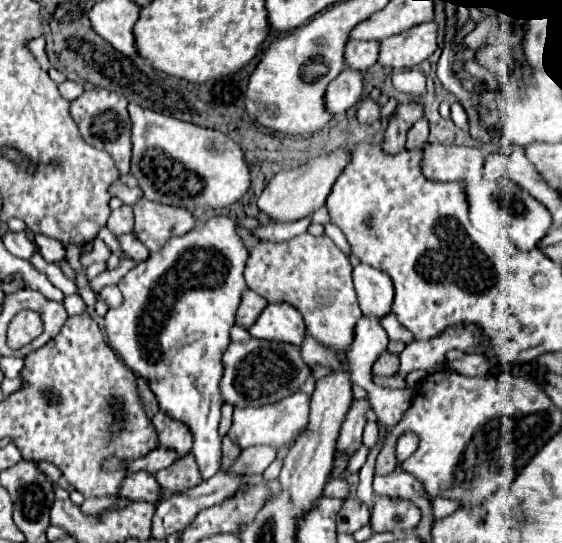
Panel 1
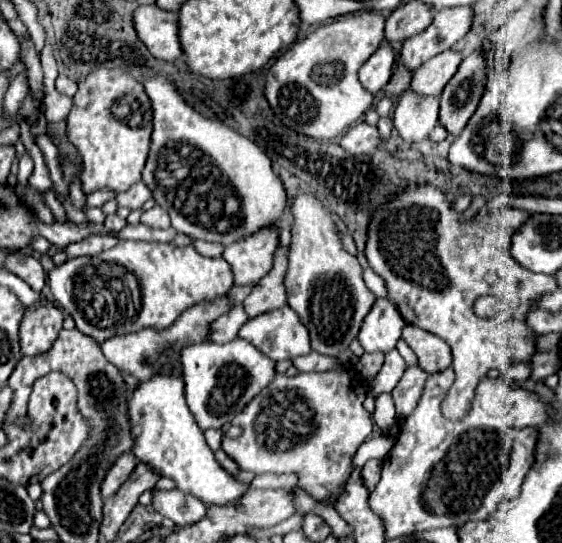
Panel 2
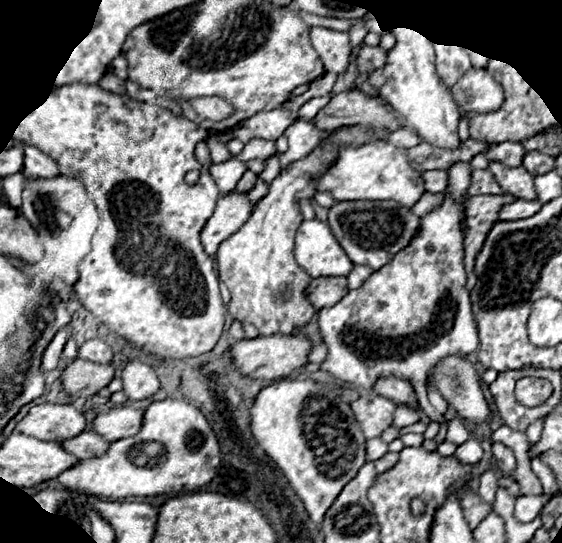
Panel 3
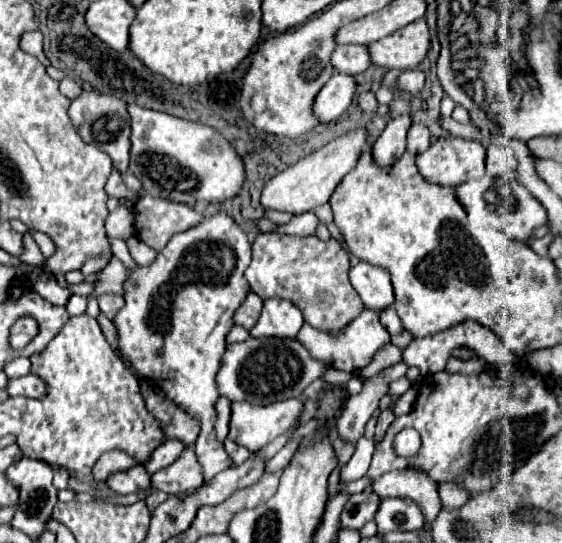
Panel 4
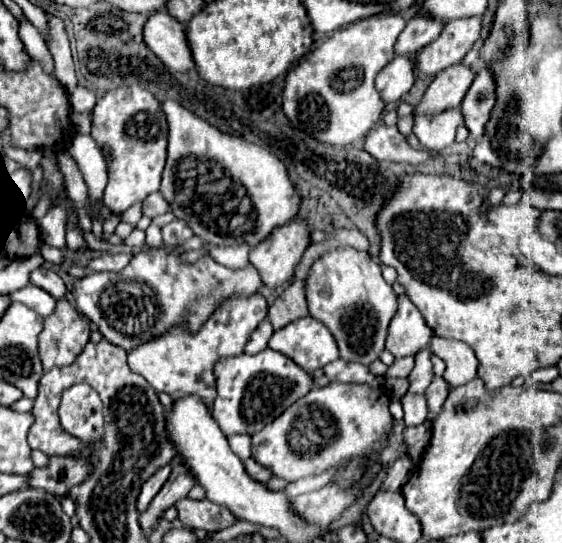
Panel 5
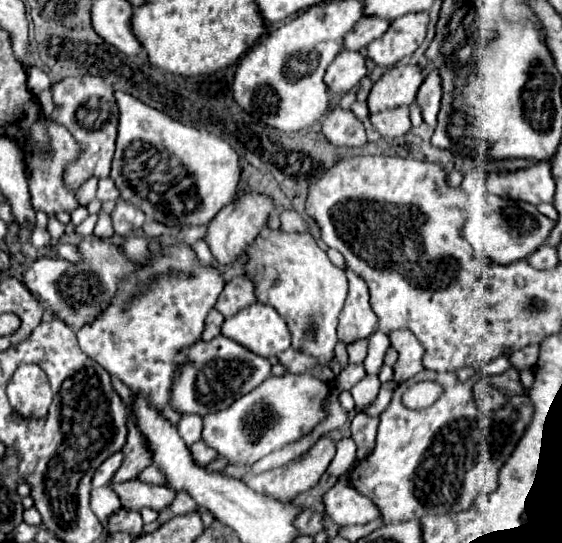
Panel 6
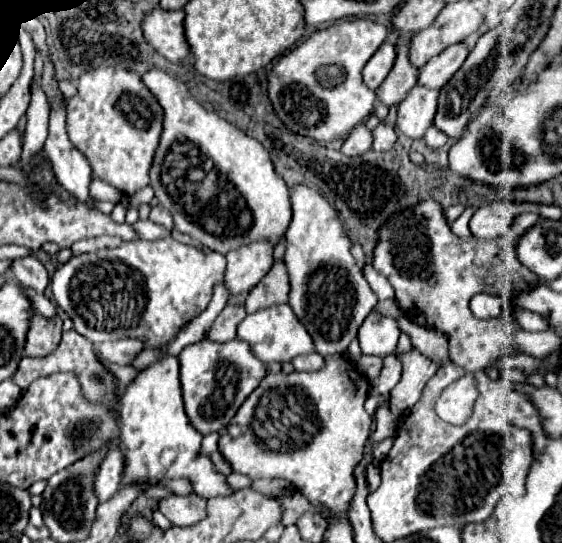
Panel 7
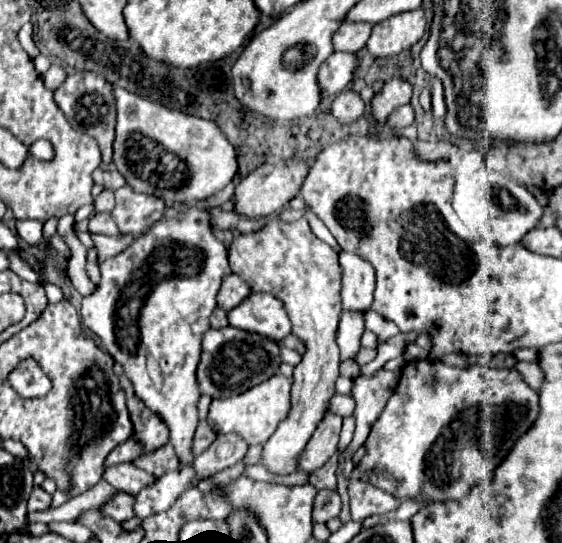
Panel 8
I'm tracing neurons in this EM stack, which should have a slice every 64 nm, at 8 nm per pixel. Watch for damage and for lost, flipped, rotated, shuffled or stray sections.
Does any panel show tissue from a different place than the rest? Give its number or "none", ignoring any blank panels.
none

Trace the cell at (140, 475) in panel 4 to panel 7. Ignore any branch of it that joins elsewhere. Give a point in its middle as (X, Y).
(182, 510)

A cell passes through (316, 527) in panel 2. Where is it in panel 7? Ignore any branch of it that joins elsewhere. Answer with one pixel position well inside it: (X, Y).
(311, 526)

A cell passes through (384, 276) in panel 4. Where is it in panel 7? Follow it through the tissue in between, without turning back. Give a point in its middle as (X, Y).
(378, 337)

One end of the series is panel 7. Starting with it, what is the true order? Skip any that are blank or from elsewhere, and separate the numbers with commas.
7, 2, 5, 6, 3, 8, 1, 4

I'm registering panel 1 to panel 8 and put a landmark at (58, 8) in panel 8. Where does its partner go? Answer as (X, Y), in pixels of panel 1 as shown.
(75, 23)

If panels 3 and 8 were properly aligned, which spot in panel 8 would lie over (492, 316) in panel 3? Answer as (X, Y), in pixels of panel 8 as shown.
(81, 353)

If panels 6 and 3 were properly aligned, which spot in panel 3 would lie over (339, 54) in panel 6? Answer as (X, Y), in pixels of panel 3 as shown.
(106, 440)

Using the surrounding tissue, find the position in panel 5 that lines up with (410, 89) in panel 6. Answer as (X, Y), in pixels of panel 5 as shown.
(454, 99)

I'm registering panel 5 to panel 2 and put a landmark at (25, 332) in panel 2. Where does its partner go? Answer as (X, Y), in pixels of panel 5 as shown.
(51, 347)

